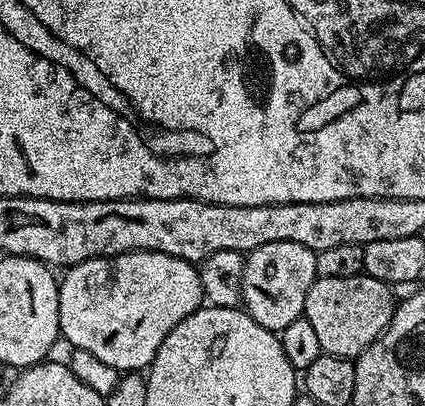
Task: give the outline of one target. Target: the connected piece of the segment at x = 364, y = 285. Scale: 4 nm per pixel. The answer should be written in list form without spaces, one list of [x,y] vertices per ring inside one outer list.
[[[359,275],[348,279],[319,277],[312,283],[304,316],[312,323],[323,353],[356,359],[388,327],[396,308],[395,290],[385,281]]]

